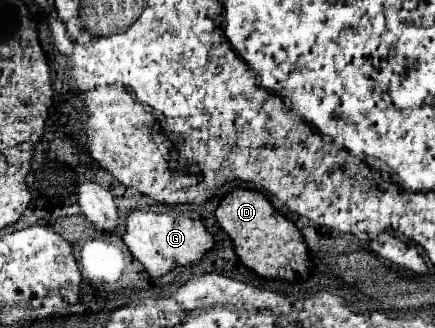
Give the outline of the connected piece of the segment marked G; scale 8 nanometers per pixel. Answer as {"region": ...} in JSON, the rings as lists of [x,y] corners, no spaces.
{"region":[[[132,211],[126,221],[126,233],[122,239],[130,247],[130,253],[144,265],[146,273],[154,279],[166,275],[176,267],[202,261],[214,249],[214,237],[202,225],[202,221],[184,215],[174,217],[152,211]]]}

